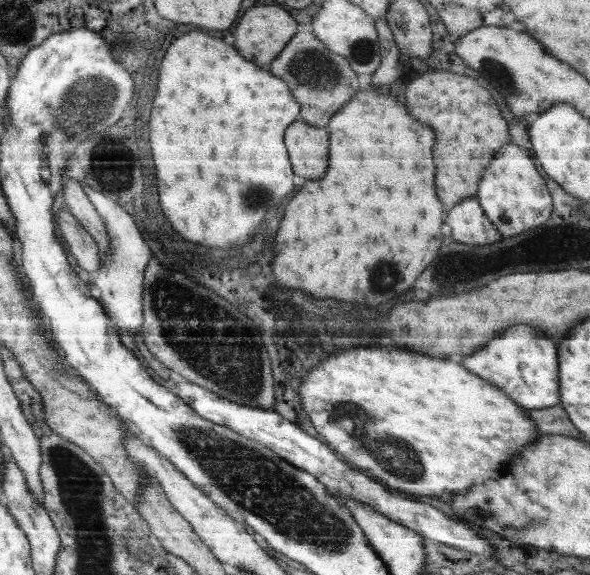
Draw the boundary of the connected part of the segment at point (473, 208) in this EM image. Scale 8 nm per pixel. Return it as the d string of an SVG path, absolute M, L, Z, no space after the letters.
M467 198L450 209L448 226L452 228L452 238L462 244L484 246L500 240L498 228L484 214L478 198Z

